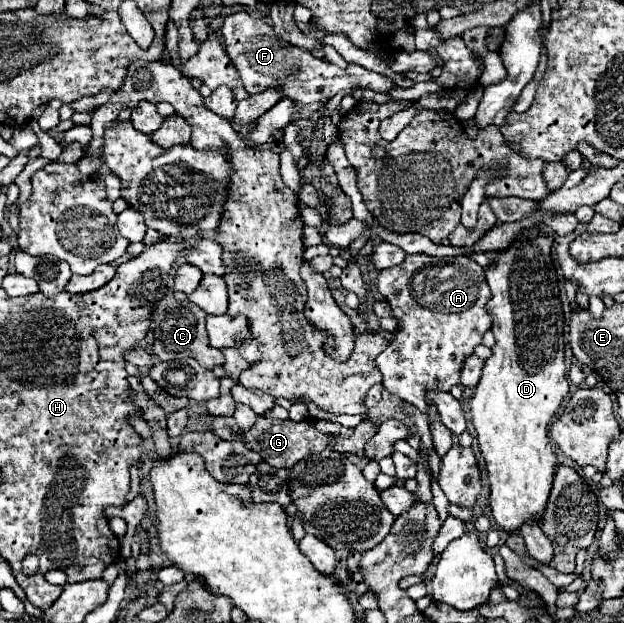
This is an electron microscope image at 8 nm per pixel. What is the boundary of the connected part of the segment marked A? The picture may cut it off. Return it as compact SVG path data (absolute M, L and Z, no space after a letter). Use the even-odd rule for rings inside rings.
M405 255L403 265L383 269L375 283L379 293L391 305L393 319L397 321L397 331L393 333L389 347L377 357L377 367L383 373L385 389L403 401L413 403L430 423L425 393L429 389L449 391L453 385L457 385L465 359L473 355L475 347L483 343L483 335L491 329L491 317L485 311L491 291L487 289L483 267L477 265L471 257Z

